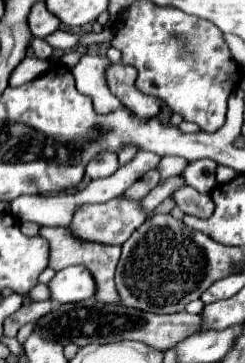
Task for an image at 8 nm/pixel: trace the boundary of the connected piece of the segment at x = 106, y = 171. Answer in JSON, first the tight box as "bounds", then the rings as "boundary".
{"bounds":[86,151,118,179],"boundary":[[[102,151],[98,157],[94,157],[88,167],[86,167],[86,175],[90,179],[100,179],[100,177],[108,177],[112,175],[112,171],[116,171],[118,165],[118,157],[112,151]]]}

